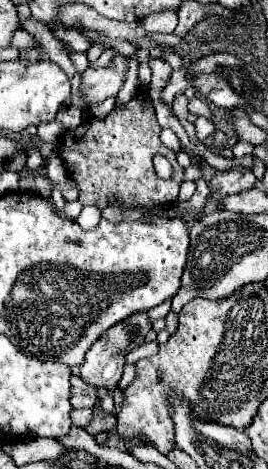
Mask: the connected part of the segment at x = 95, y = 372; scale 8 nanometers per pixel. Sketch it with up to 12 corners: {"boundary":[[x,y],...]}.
{"boundary":[[147,313],[113,325],[87,351],[79,377],[113,389],[133,341],[151,329]]}

